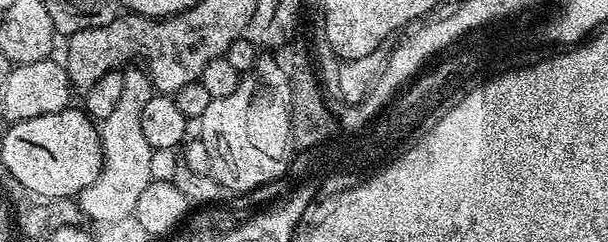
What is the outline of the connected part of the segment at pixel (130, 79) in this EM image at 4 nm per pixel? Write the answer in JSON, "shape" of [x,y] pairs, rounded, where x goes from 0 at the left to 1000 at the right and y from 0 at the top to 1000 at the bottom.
{"shape":[[[212,277],[204,289],[202,380],[196,405],[196,430],[176,475],[176,492],[164,504],[163,545],[166,558],[166,702],[150,756],[130,806],[130,843],[135,884],[148,897],[153,921],[178,901],[199,897],[207,884],[214,851],[220,851],[235,798],[235,781],[253,744],[252,649],[253,616],[242,591],[235,562],[235,525],[229,504],[235,475],[235,442],[242,409],[255,397],[255,351],[232,285]]]}

